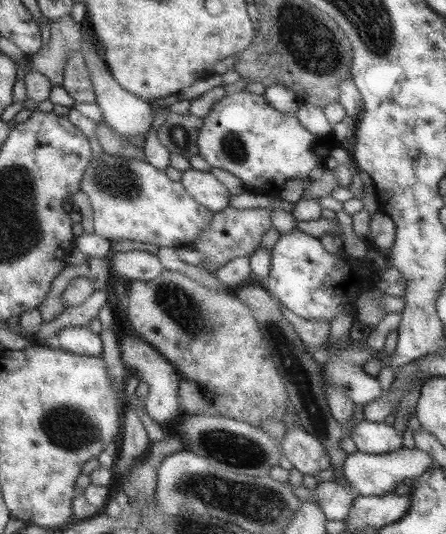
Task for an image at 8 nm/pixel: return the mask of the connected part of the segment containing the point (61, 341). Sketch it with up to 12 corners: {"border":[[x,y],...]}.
{"border":[[70,325],[53,343],[79,355],[99,357],[103,344],[87,326]]}

